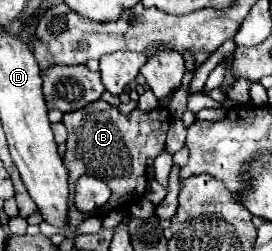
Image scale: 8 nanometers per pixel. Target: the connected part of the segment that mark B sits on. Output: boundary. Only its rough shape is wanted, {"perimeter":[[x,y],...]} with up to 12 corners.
{"perimeter":[[103,99],[65,113],[71,193],[91,173],[107,211],[147,189],[171,113],[123,115]]}

